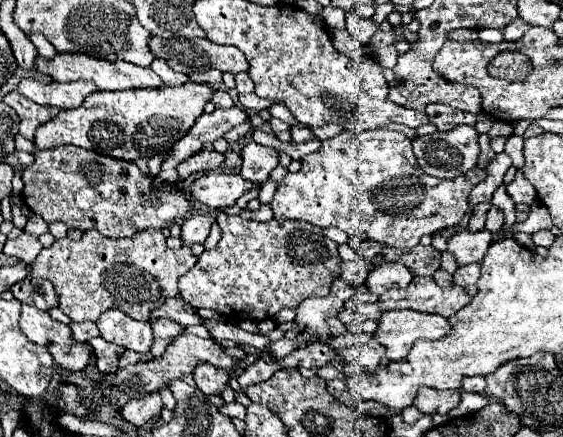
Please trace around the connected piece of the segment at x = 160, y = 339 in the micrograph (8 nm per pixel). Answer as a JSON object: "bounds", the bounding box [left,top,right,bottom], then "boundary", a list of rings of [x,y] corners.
{"bounds":[150,319,184,357],"boundary":[[[158,319],[152,321],[152,329],[154,329],[154,345],[150,349],[150,353],[154,357],[162,357],[166,353],[166,347],[170,345],[170,339],[176,339],[184,329],[168,319]]]}

